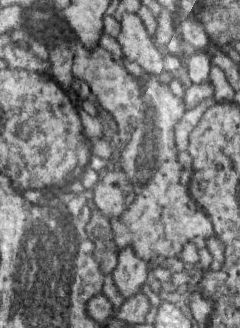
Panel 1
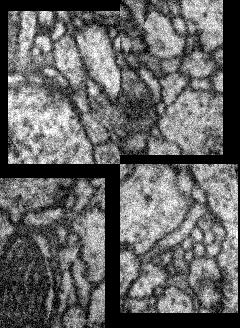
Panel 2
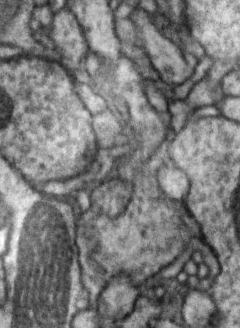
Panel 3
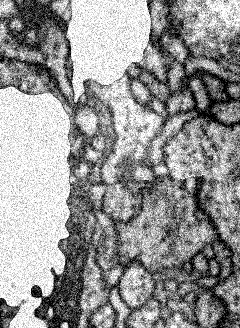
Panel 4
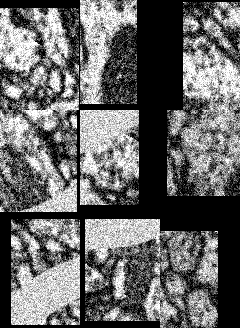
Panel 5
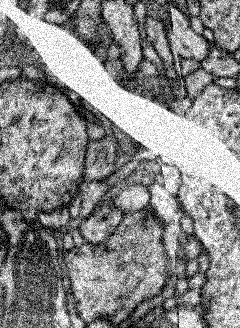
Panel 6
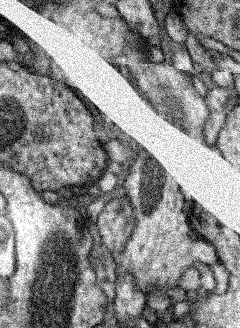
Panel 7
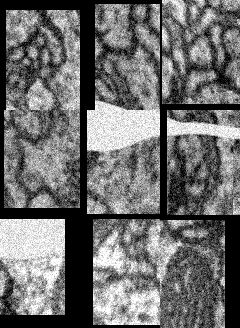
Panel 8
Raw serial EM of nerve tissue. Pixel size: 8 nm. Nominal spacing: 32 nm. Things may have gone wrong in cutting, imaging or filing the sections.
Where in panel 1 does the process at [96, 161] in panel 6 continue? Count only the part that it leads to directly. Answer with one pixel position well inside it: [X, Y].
[93, 128]

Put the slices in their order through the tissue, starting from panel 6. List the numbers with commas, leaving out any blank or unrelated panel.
6, 2, 3, 8, 4, 1, 7, 5

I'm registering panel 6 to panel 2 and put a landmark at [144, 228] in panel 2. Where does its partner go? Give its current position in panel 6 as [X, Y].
[124, 292]

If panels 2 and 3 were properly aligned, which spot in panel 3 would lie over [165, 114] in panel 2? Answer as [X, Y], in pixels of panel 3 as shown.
[175, 141]

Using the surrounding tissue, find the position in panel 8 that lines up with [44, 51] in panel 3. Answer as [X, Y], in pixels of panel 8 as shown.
[138, 266]

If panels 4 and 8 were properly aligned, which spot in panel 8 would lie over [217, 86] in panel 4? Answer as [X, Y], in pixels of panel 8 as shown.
[234, 40]

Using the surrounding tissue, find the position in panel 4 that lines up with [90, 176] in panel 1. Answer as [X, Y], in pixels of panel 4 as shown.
[83, 167]

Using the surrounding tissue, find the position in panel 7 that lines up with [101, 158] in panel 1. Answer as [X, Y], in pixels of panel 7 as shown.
[119, 162]

